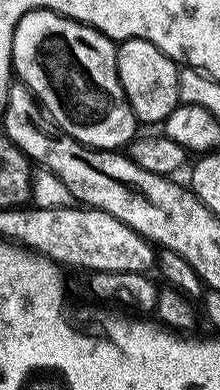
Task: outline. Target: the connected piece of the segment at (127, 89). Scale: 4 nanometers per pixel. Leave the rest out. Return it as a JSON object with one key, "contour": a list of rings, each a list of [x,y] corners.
{"contour":[[[143,38],[122,40],[117,44],[117,69],[119,82],[123,86],[123,94],[127,94],[127,102],[135,114],[138,125],[157,124],[164,125],[166,118],[182,103],[179,90],[181,77],[179,65],[159,46],[147,42]]]}

